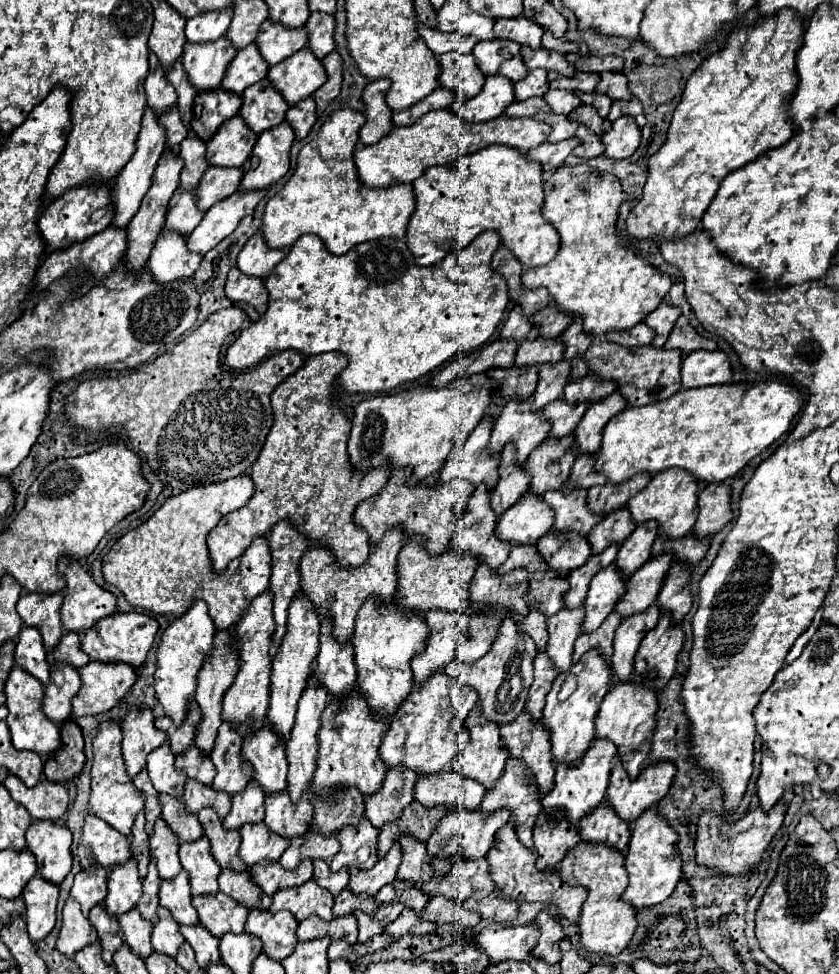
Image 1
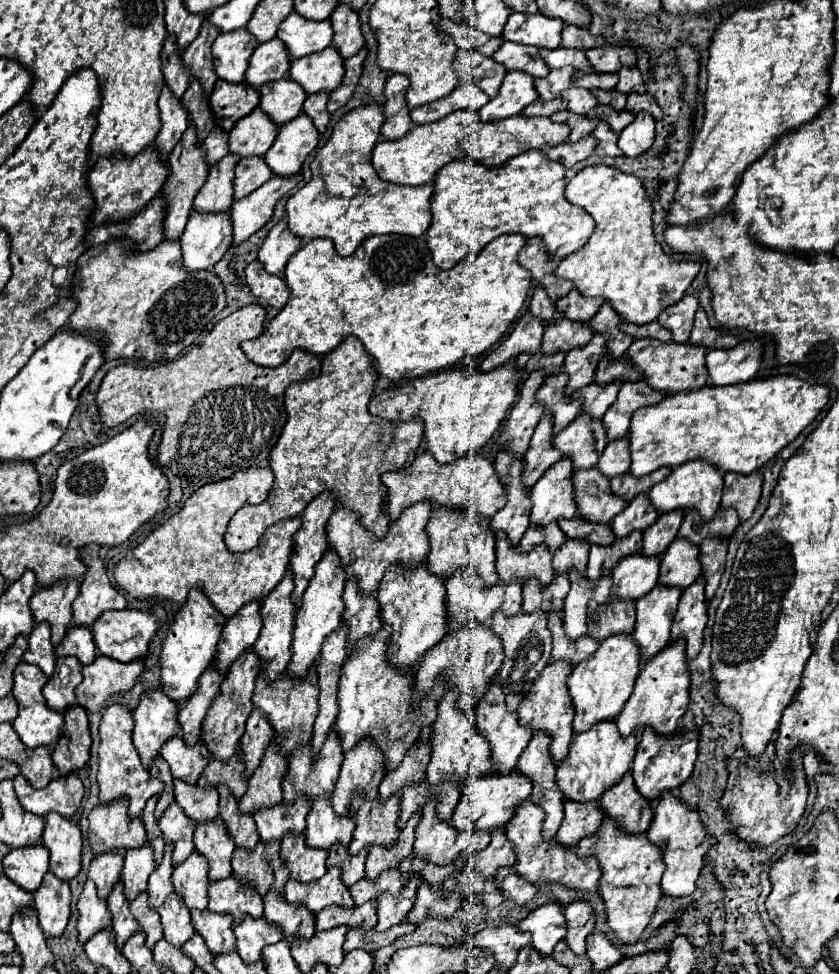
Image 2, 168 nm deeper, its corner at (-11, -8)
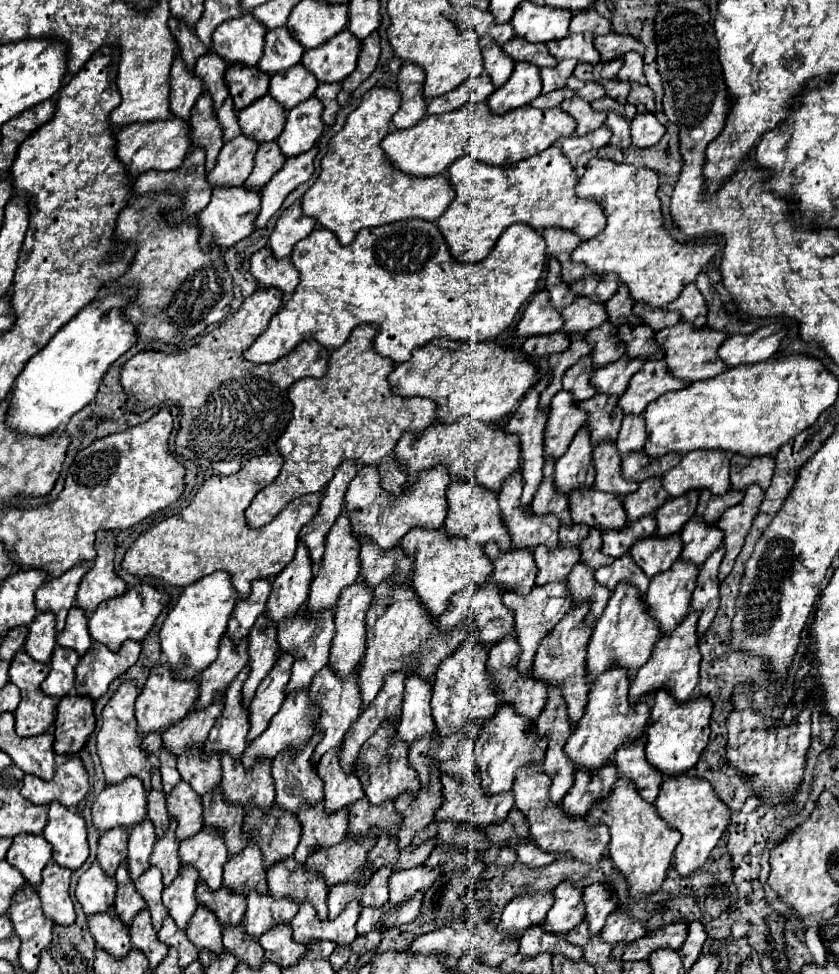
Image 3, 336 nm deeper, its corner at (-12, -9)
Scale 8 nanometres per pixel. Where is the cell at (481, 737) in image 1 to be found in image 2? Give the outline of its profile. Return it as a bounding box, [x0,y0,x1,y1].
[477,677,533,775]

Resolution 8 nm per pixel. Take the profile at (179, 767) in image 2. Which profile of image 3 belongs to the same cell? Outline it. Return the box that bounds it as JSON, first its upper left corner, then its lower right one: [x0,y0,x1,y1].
[162,700,222,756]

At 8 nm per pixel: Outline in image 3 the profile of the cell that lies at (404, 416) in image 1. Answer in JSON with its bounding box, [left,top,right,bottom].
[388,340,538,424]

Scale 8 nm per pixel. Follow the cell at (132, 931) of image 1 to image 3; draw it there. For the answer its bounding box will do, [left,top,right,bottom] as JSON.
[136,866,168,932]

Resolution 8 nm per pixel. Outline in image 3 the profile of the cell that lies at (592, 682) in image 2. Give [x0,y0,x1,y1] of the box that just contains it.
[588,584,660,682]

